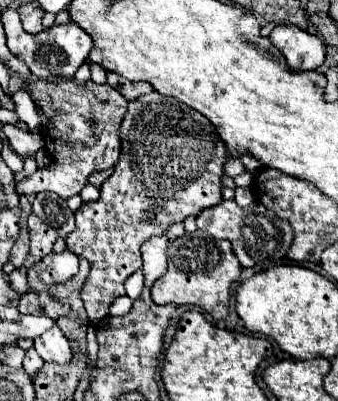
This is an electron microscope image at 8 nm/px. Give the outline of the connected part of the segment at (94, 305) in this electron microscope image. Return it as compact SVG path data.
M151 92L151 94L147 94L147 96L139 96L137 100L129 102L127 114L125 114L125 118L123 118L123 122L121 122L121 158L119 158L119 162L115 164L115 172L113 172L113 174L105 180L105 184L101 186L101 198L95 200L95 202L85 202L85 204L75 212L77 226L75 226L75 230L69 232L67 238L65 238L67 248L69 248L71 252L75 252L77 256L87 258L89 264L91 264L91 272L89 272L85 284L83 284L81 298L83 298L83 302L85 302L87 316L89 316L89 320L91 320L93 324L101 322L101 320L109 314L111 302L113 302L115 298L119 298L119 296L125 294L125 286L123 286L125 280L127 280L135 270L141 270L141 250L139 250L139 246L141 246L143 242L147 242L147 240L153 238L153 236L165 234L171 224L175 224L175 222L185 222L187 216L199 216L205 208L217 206L217 204L223 200L223 196L221 196L221 190L223 190L221 178L223 178L225 158L227 158L227 148L223 146L223 140L219 138L219 134L215 134L215 126L211 126L211 122L209 122L203 114L199 114L197 110L191 110L189 106L183 106L183 102L179 102L179 100L175 100L175 98L169 98L169 96L163 96L163 94L159 94L159 92Z

